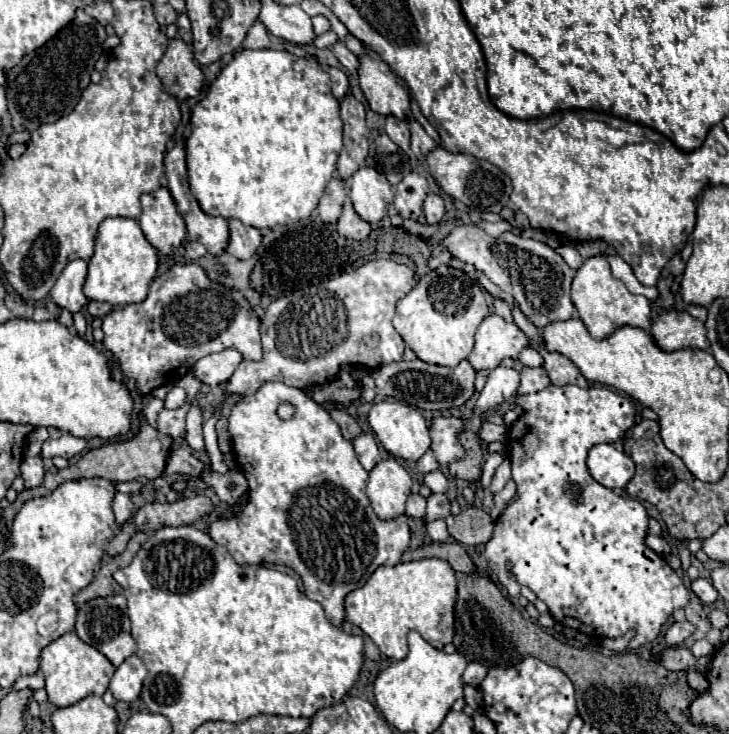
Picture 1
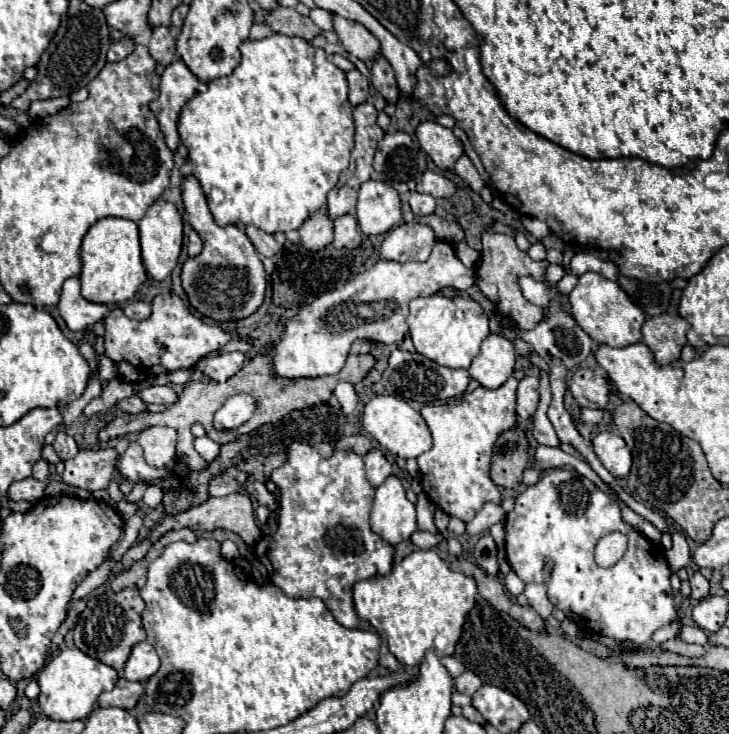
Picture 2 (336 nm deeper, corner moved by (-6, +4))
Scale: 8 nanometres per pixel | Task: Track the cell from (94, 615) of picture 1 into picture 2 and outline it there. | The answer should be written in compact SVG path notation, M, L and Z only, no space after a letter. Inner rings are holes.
M106 590L102 594L94 594L88 600L86 610L78 616L78 622L74 626L74 646L82 650L84 654L112 666L122 674L124 664L130 656L130 650L134 644L146 640L146 632L142 626L142 614L144 610L144 600L138 590L122 590L114 594L112 590Z

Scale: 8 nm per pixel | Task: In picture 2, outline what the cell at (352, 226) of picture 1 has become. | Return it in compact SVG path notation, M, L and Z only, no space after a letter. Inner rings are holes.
M346 214L334 220L334 242L336 248L356 248L362 242L362 234L354 214Z

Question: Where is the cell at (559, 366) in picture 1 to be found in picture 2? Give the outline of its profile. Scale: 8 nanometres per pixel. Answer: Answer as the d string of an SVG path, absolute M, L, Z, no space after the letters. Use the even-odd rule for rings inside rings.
M602 368L578 370L572 378L570 392L582 408L606 408L608 404L608 382Z

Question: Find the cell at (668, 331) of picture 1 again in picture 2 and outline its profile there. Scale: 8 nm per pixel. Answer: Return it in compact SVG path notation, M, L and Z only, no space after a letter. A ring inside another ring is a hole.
M652 316L642 326L642 342L652 350L656 362L660 366L666 366L680 358L680 350L686 344L688 328L690 324L682 316Z

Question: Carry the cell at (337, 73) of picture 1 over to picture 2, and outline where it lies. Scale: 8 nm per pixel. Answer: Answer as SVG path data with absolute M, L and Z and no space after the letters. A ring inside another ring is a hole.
M350 70L346 76L348 76L348 86L350 86L350 104L358 106L366 102L368 90L370 90L368 80L358 70Z

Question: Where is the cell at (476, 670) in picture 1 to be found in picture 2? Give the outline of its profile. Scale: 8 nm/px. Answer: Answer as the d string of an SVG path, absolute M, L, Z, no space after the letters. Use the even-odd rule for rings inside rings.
M466 670L462 676L458 676L458 678L454 680L454 684L456 684L456 690L458 690L458 692L472 696L472 694L482 686L482 680L480 680L474 672L468 672L468 670Z

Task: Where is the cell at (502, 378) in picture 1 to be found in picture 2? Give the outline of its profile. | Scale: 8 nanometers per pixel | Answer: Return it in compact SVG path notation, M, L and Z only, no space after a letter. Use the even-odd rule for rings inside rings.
M508 378L506 384L502 384L496 390L478 386L474 392L464 394L460 398L452 398L446 404L424 406L420 410L422 418L426 420L428 428L432 432L432 438L434 438L432 448L416 458L418 470L422 474L422 488L424 488L426 496L430 498L430 502L434 506L438 506L440 510L444 510L448 516L456 516L462 522L470 522L476 516L476 512L480 510L480 506L484 506L486 502L502 504L500 490L490 480L490 456L492 456L492 448L494 448L498 436L516 424L516 388L518 388L516 378Z

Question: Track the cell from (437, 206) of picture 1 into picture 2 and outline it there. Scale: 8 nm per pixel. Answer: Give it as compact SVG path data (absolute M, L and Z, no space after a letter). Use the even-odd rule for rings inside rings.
M412 192L408 198L408 204L416 216L432 214L436 208L436 200L430 194L420 194L420 192Z

